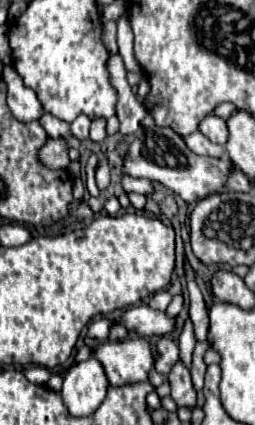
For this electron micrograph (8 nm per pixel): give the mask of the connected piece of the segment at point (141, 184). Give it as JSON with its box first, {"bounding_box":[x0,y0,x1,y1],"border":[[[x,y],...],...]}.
{"bounding_box":[122,175,153,195],"border":[[[124,175],[122,179],[122,187],[125,192],[138,192],[143,195],[153,193],[153,186],[150,181],[143,178],[133,178],[129,175]]]}

